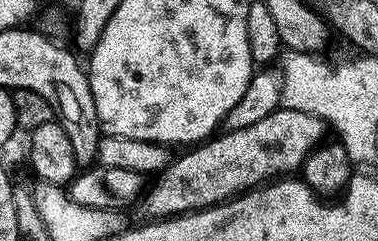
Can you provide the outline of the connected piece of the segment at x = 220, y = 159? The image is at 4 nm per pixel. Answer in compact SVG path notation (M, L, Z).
M281 107L250 127L227 130L210 136L199 144L193 144L155 178L156 186L153 189L151 186L140 197L138 208L140 207L141 215L144 219L167 219L174 213L172 201L184 201L189 197L190 200L197 201L197 206L211 207L245 191L255 190L269 179L295 174L292 172L295 169L297 172L313 149L325 140L323 119L308 112L307 108Z

